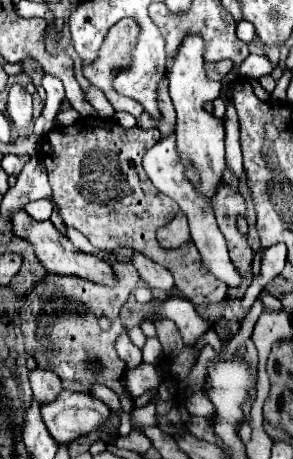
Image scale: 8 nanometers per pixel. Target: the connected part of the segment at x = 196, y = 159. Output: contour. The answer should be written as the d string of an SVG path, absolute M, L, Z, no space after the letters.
M198 32L188 34L182 40L168 70L168 92L176 110L176 146L184 162L192 164L188 166L188 178L200 184L198 190L204 196L212 198L216 184L224 174L224 122L220 118L212 118L204 110L206 102L216 100L220 96L220 82L212 82L206 76L204 50L204 38Z

